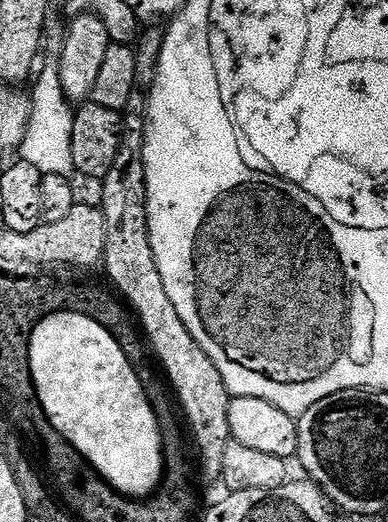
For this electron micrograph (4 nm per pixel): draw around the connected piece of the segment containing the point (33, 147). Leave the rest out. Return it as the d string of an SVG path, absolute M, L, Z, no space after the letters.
M51 62L39 80L39 96L37 94L31 96L31 117L23 135L21 158L29 162L29 166L37 166L37 170L41 170L44 176L57 174L68 178L74 177L76 175L73 166L74 121L72 101L67 99L61 86L59 65Z

